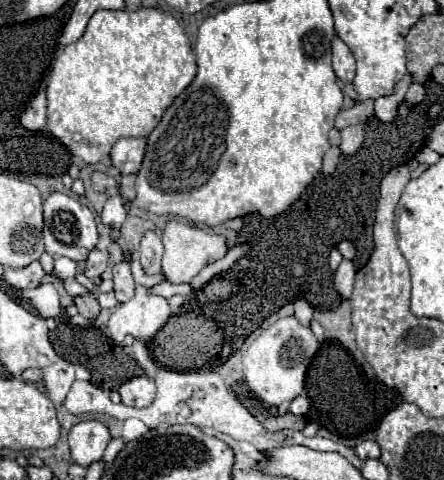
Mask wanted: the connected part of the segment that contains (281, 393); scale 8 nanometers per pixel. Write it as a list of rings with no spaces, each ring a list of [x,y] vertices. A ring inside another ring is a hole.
[[[294,315],[280,317],[246,349],[244,355],[246,385],[254,391],[254,395],[260,401],[268,405],[280,405],[284,401],[292,401],[304,389],[306,369],[319,346],[316,335],[308,325],[302,325]]]

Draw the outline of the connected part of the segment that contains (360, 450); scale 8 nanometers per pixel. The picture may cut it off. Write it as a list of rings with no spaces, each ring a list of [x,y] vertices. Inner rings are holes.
[[[364,441],[354,451],[360,459],[380,459],[380,445],[376,441]]]

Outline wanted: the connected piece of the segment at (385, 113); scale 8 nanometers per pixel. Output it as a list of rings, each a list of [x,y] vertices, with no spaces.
[[[404,75],[404,79],[400,79],[400,83],[396,85],[396,91],[388,97],[380,97],[374,101],[374,115],[382,121],[382,123],[390,123],[396,119],[396,107],[398,103],[404,99],[410,83],[412,83],[412,75]]]

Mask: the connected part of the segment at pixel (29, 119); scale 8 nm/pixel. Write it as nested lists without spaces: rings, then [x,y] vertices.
[[[42,83],[40,89],[36,91],[36,95],[28,101],[28,107],[20,117],[20,123],[28,131],[46,129],[46,83]]]

